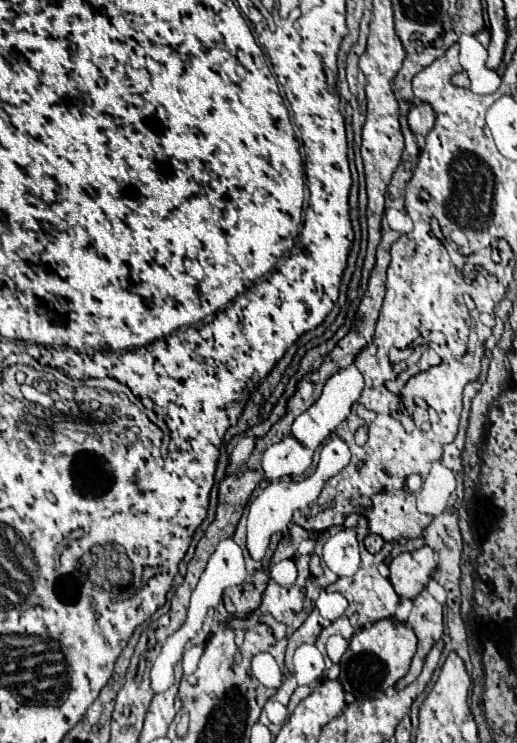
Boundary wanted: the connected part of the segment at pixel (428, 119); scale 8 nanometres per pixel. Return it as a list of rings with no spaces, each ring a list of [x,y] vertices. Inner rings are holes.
[[[420,103],[420,105],[410,109],[408,127],[412,129],[412,133],[416,133],[420,137],[426,137],[430,133],[432,125],[434,125],[434,111],[430,109],[428,103]]]

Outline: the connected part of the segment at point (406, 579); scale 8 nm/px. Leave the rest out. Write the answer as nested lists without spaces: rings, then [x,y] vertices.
[[[424,545],[412,553],[400,553],[390,561],[390,583],[400,597],[414,599],[436,571],[436,555]]]

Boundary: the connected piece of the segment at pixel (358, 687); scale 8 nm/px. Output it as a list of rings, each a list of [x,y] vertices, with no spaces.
[[[382,619],[374,625],[364,627],[360,633],[356,631],[350,639],[346,655],[340,659],[340,677],[346,693],[352,693],[356,699],[372,697],[374,693],[382,693],[384,689],[392,687],[398,679],[402,679],[408,669],[410,661],[416,653],[416,635],[412,629],[396,619]]]

